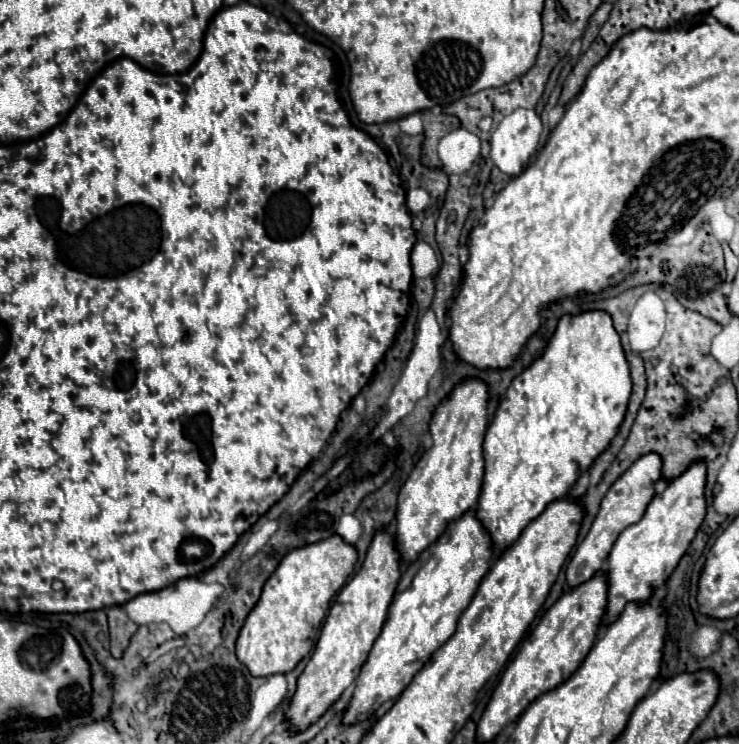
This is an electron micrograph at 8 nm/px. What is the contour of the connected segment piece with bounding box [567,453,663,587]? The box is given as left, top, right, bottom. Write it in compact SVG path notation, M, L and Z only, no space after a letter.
M647 453L643 457L639 457L609 489L609 493L603 497L603 503L601 503L601 509L587 533L587 537L581 541L581 545L575 549L571 561L569 561L569 567L567 567L567 585L569 587L577 587L581 583L585 583L589 577L593 577L593 573L597 573L599 569L605 567L605 561L609 557L609 551L615 543L615 539L619 537L619 533L637 523L649 501L653 499L655 495L655 483L661 479L661 469L663 469L663 461L657 453Z

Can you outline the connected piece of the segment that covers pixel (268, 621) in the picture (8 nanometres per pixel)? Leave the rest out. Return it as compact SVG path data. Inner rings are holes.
M331 535L323 541L289 551L263 585L257 605L245 619L237 639L237 657L255 677L289 673L307 657L317 641L333 597L347 583L357 563L357 549Z

